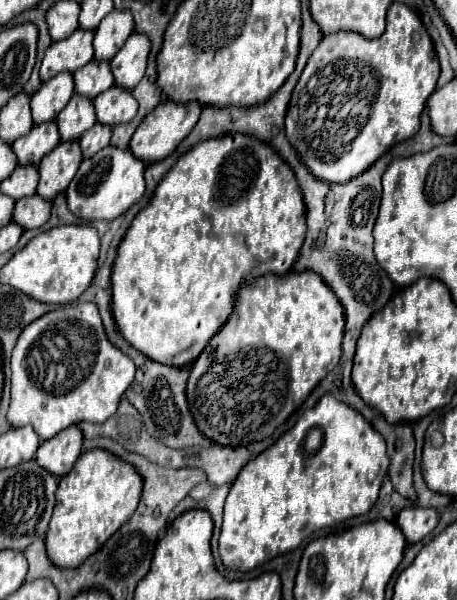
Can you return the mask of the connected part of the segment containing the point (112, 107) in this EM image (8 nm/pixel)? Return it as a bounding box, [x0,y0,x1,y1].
[93,85,137,125]

